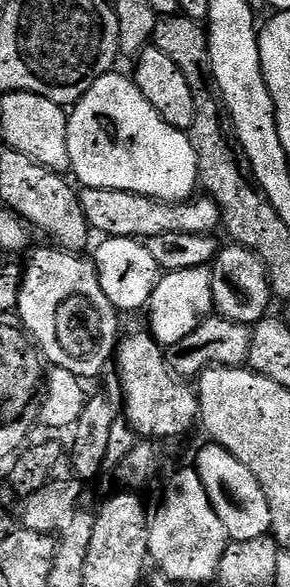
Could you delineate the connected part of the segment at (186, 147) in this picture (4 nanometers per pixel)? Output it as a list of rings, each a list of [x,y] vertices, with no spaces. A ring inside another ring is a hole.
[[[110,73],[99,77],[99,81],[95,81],[95,85],[91,85],[91,89],[87,89],[85,96],[68,112],[67,153],[71,153],[71,171],[72,174],[77,174],[78,180],[76,179],[76,182],[80,184],[82,188],[94,187],[95,189],[126,191],[127,193],[146,195],[152,199],[159,199],[163,203],[184,203],[192,200],[195,195],[193,190],[198,190],[199,187],[199,172],[197,170],[195,149],[193,148],[192,141],[189,140],[188,134],[179,129],[175,129],[171,125],[167,125],[167,121],[163,121],[163,117],[159,117],[159,113],[155,113],[155,109],[151,109],[151,101],[147,101],[147,97],[143,97],[143,93],[139,93],[137,84],[133,82],[128,74],[117,74],[118,73]]]

